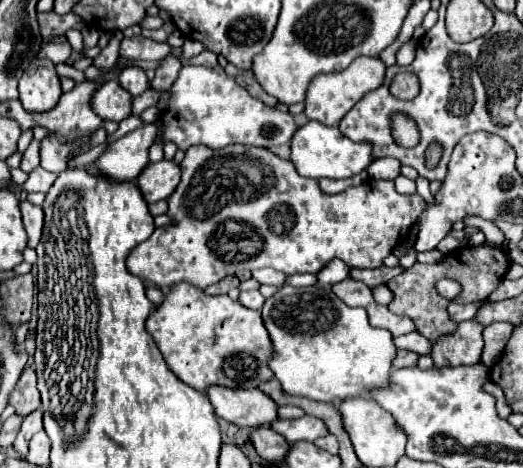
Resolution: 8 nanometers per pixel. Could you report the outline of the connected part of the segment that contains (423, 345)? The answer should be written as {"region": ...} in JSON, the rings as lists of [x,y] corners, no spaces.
{"region":[[[417,331],[401,335],[401,337],[395,337],[393,341],[395,341],[397,349],[411,349],[411,351],[415,351],[419,355],[429,355],[429,339],[425,339]]]}

